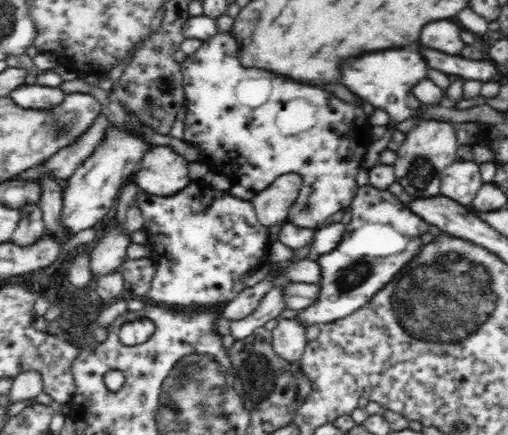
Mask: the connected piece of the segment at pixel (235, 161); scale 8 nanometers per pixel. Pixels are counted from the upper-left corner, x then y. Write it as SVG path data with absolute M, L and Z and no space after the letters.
M218 33L205 41L195 54L189 55L182 63L184 96L186 102L189 102L189 106L186 106L186 119L184 121L184 135L182 140L201 149L202 157L200 161L207 165L209 171L215 172L215 174L223 174L223 176L227 176L233 185L240 184L257 193L261 192L261 190L265 190L265 188L282 174L299 174L301 179L303 179L303 184L300 194L297 196L297 200L295 200L295 202L291 204L291 208L289 208L287 220L296 227L315 230L319 226L323 226L323 223L329 216L333 216L333 214L339 212L339 210L347 210L351 206L352 197L355 196L358 190L355 176L357 176L357 173L360 171L368 146L372 142L369 131L371 127L368 119L369 116L361 106L351 106L351 104L339 100L339 98L336 98L333 94L325 92L323 88L299 84L299 82L293 82L293 80L289 80L289 78L285 78L285 76L279 76L279 74L273 74L273 72L263 72L263 70L255 70L255 68L245 68L245 66L241 66L239 58L236 56L237 48L238 45L229 33Z

